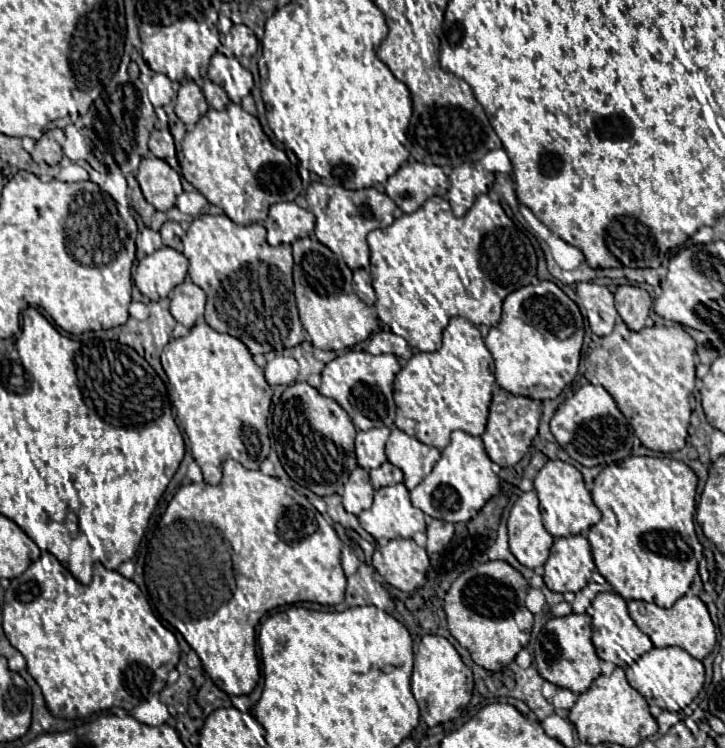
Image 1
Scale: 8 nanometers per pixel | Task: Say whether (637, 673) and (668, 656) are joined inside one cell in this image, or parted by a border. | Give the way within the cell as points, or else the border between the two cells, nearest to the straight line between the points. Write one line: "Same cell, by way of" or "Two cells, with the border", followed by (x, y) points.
Same cell, by way of (651, 661)

